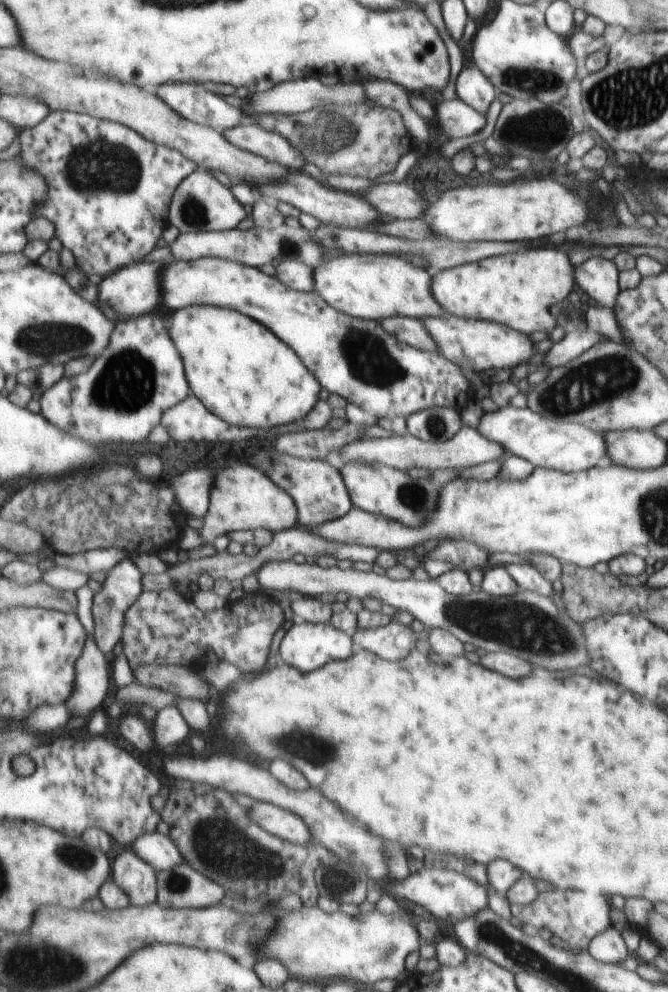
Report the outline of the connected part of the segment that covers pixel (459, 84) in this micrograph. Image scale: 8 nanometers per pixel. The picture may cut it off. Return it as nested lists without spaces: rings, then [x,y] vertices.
[[[474,66],[461,68],[457,73],[454,86],[455,96],[483,116],[497,93],[487,77]]]

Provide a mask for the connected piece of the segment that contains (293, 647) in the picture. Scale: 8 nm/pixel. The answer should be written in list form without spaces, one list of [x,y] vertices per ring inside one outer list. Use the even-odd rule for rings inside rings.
[[[304,622],[292,625],[283,636],[279,648],[279,661],[297,668],[303,674],[309,674],[313,670],[325,666],[335,660],[347,660],[351,657],[351,636],[342,630],[337,630],[332,622],[321,623]]]

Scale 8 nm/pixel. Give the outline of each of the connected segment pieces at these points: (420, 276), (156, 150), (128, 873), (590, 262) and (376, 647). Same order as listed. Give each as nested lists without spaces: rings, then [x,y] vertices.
[[[345,254],[330,257],[316,267],[304,262],[283,261],[276,264],[276,276],[296,291],[321,294],[338,311],[353,318],[374,320],[378,323],[385,318],[439,318],[445,310],[435,298],[431,298],[429,274],[422,267],[415,266],[406,259],[385,254]]]
[[[73,111],[52,112],[41,124],[20,131],[18,138],[19,160],[29,170],[39,170],[51,186],[51,194],[37,202],[39,215],[57,226],[57,238],[77,256],[79,268],[99,276],[111,276],[125,266],[140,263],[155,250],[170,222],[170,208],[179,185],[200,168],[179,150],[151,142],[123,123]]]
[[[131,849],[116,856],[112,876],[129,896],[131,905],[149,906],[158,902],[157,872]]]
[[[590,257],[575,267],[579,288],[591,303],[613,309],[620,292],[617,287],[619,271],[612,261]]]
[[[395,621],[374,629],[359,630],[351,635],[358,650],[367,651],[385,660],[401,660],[414,649],[417,634],[410,626]]]

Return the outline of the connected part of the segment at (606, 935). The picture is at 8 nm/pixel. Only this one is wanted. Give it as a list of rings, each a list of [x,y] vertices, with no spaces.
[[[612,926],[591,938],[587,951],[595,960],[617,966],[629,954],[625,949],[620,932],[613,929]]]

